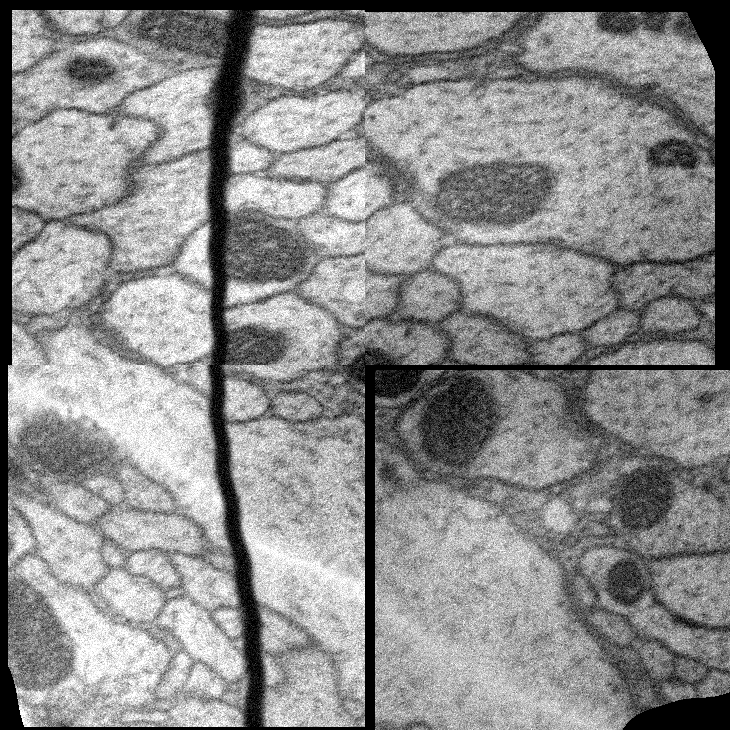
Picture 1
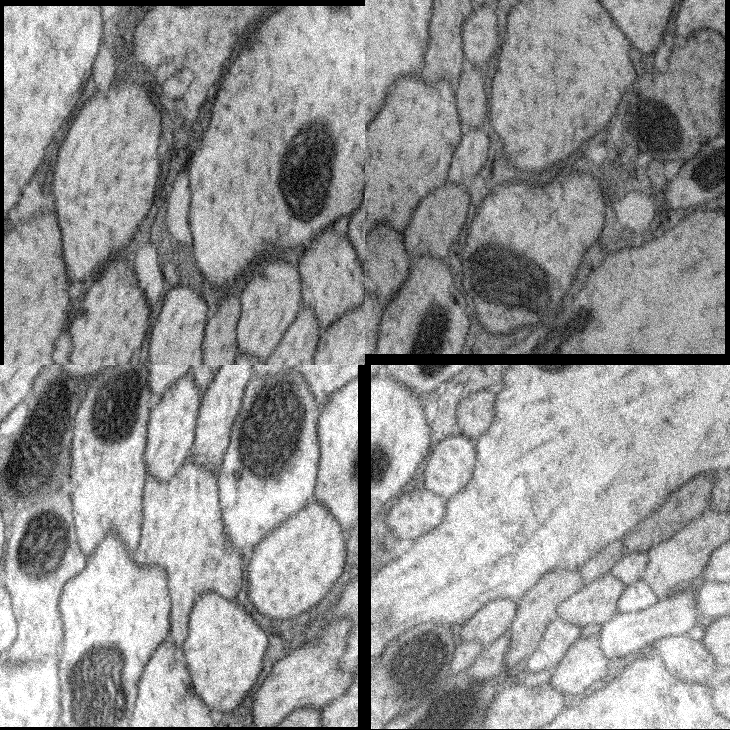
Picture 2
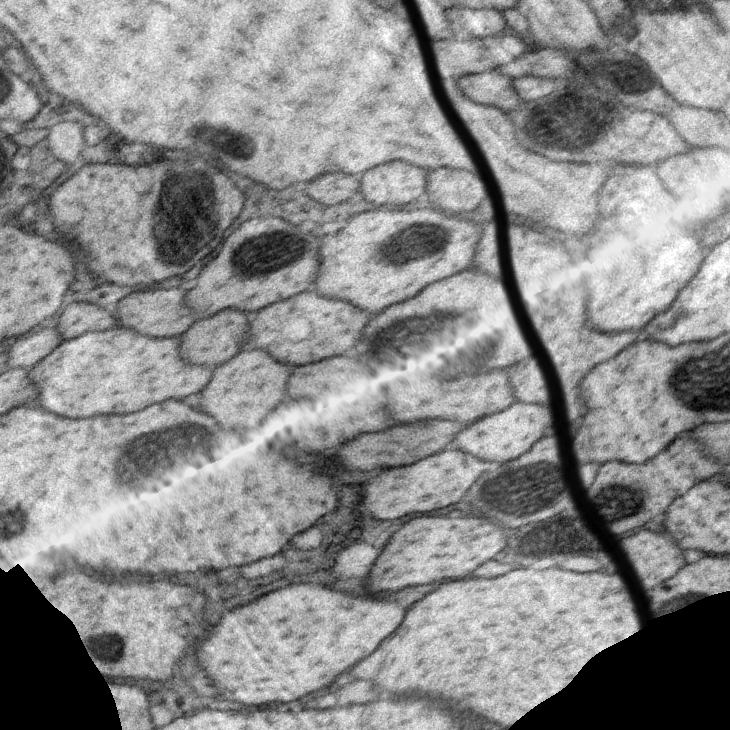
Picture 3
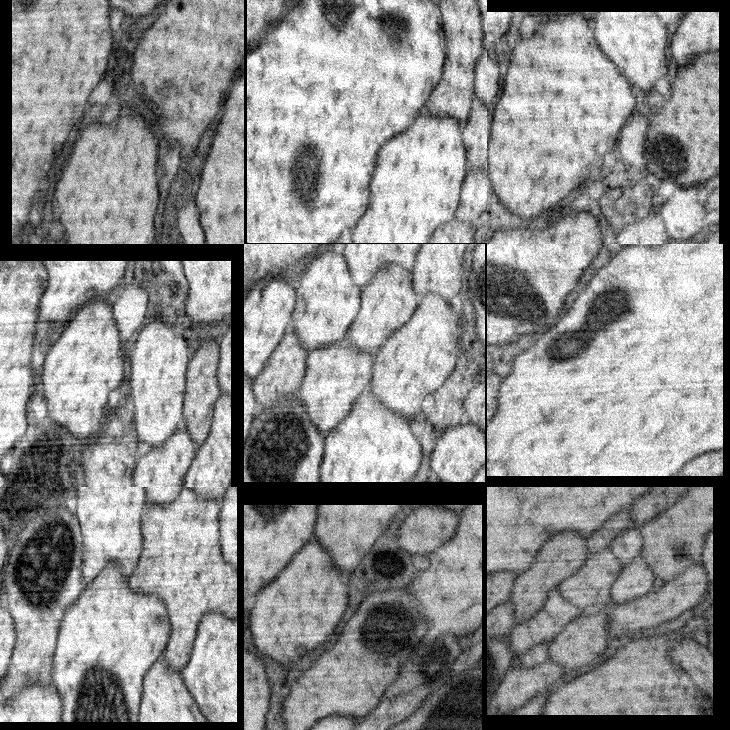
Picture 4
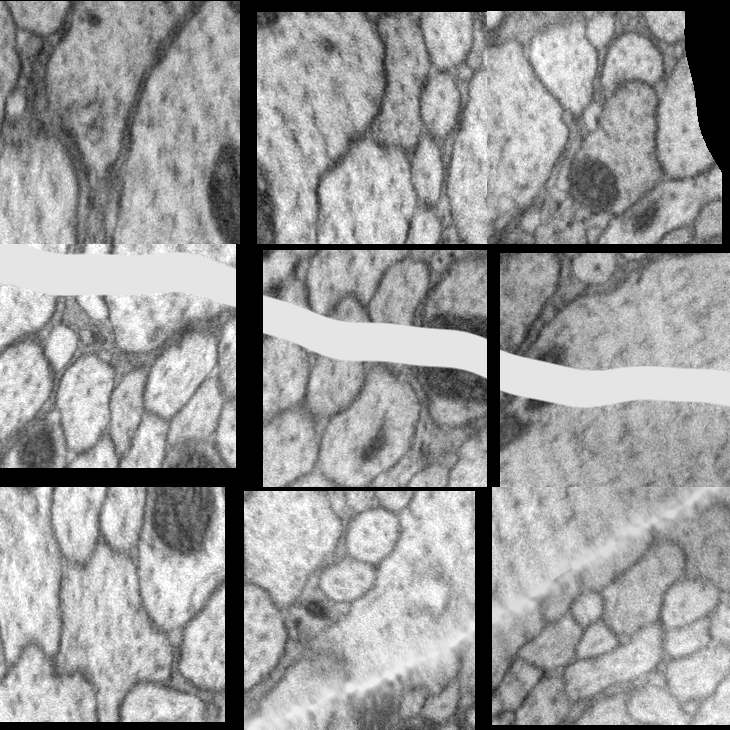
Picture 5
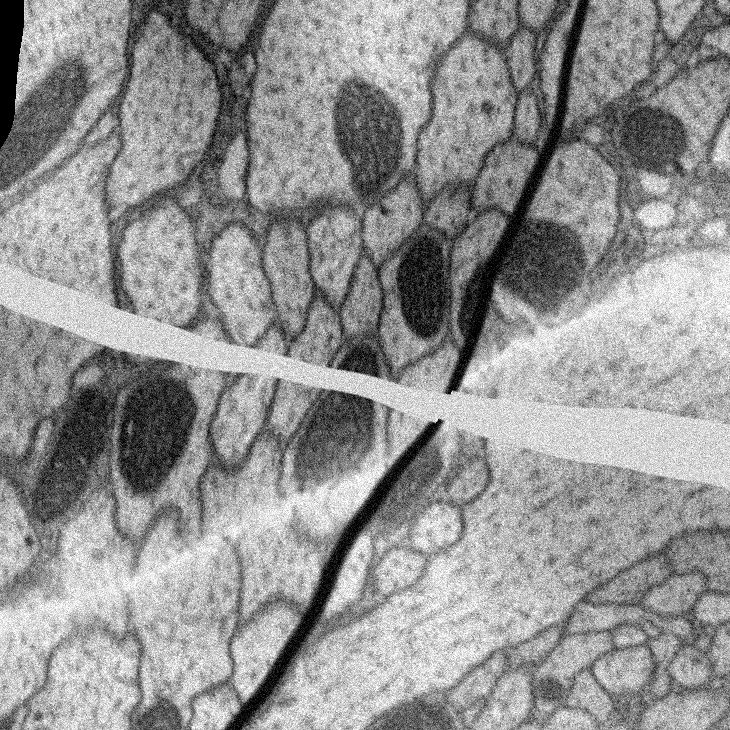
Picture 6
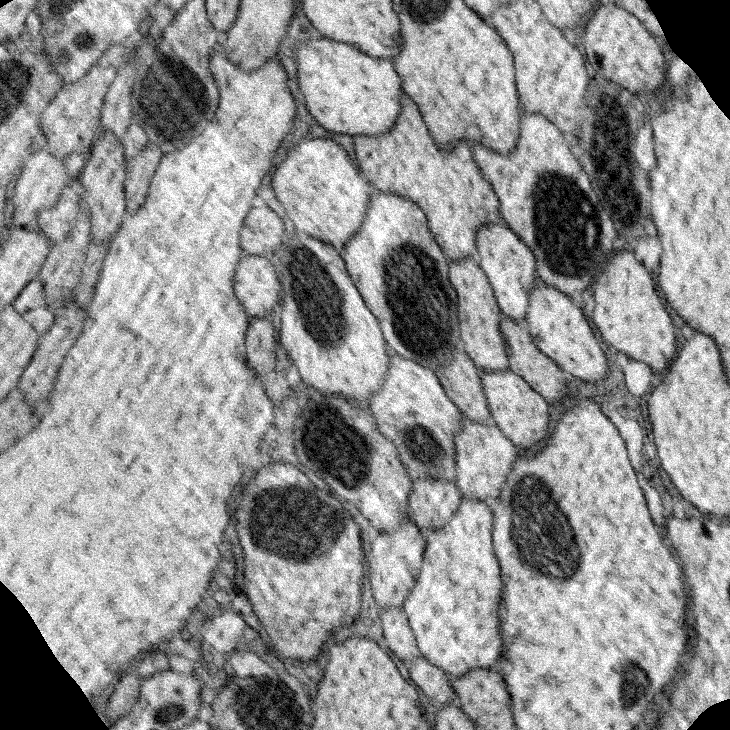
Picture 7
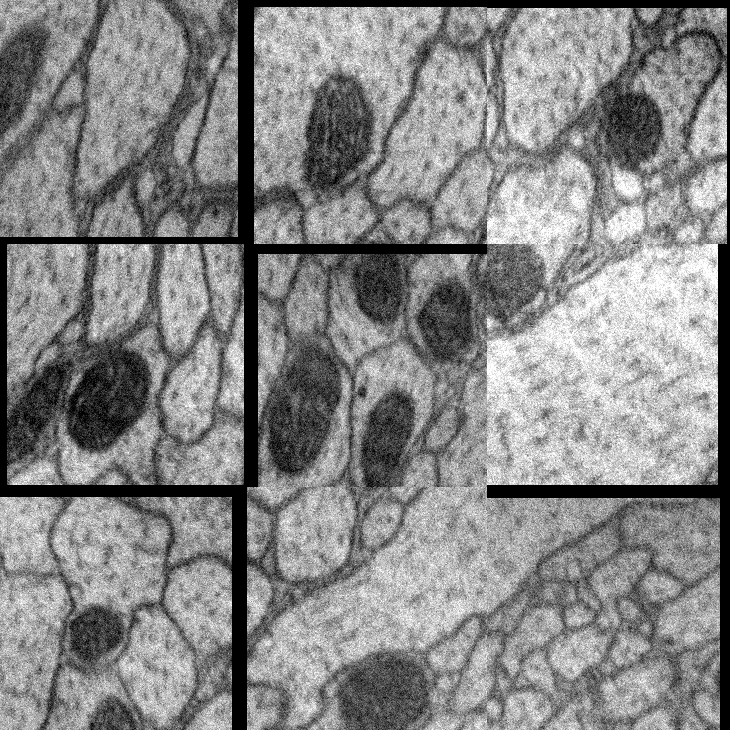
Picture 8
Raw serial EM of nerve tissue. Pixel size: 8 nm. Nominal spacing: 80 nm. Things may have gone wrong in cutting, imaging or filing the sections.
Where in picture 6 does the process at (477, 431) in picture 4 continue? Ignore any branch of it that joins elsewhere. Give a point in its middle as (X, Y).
(437, 528)

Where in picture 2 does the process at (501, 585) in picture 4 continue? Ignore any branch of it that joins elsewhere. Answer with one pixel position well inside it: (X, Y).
(495, 619)

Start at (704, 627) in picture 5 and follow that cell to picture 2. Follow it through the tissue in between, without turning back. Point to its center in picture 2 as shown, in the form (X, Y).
(714, 600)

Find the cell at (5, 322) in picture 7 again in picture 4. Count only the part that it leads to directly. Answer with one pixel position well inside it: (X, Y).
(674, 541)

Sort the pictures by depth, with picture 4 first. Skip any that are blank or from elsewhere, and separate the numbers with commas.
4, 5, 2, 3, 1, 7, 8, 6

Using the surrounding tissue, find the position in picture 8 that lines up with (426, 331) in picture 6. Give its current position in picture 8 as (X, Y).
(381, 319)

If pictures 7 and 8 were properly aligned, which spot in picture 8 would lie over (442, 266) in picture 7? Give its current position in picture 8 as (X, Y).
(265, 450)

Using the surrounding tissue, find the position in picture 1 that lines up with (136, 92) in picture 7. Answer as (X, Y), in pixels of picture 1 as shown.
(45, 470)

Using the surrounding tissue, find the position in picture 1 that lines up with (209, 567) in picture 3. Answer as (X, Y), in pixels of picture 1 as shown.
(478, 84)

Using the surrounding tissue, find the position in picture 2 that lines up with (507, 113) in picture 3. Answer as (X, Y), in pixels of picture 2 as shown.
(447, 632)

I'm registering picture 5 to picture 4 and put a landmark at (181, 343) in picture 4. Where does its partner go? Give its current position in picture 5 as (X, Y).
(106, 380)

